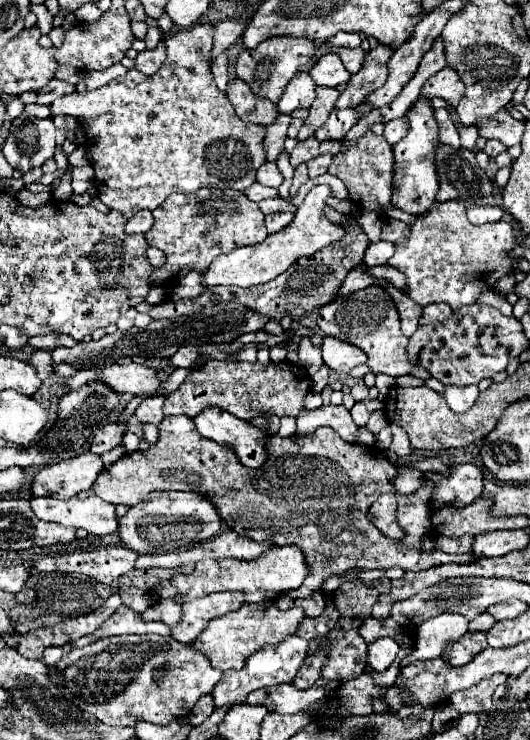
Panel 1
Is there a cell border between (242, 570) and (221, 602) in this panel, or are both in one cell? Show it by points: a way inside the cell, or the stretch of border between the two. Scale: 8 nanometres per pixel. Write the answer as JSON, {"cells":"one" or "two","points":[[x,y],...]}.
{"cells":"two","points":[[182,604],[209,596],[211,593],[227,591],[245,592],[248,603]]}

